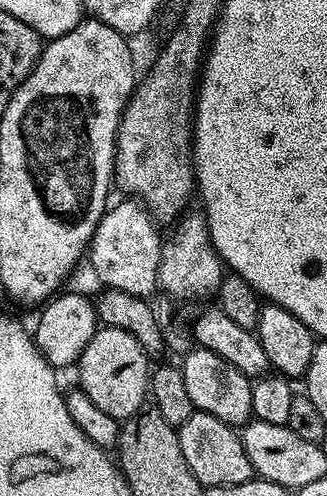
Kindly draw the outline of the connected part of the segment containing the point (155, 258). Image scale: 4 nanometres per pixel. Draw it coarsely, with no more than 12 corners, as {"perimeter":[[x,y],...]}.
{"perimeter":[[111,204],[88,246],[103,286],[159,288],[164,237],[145,205]]}

